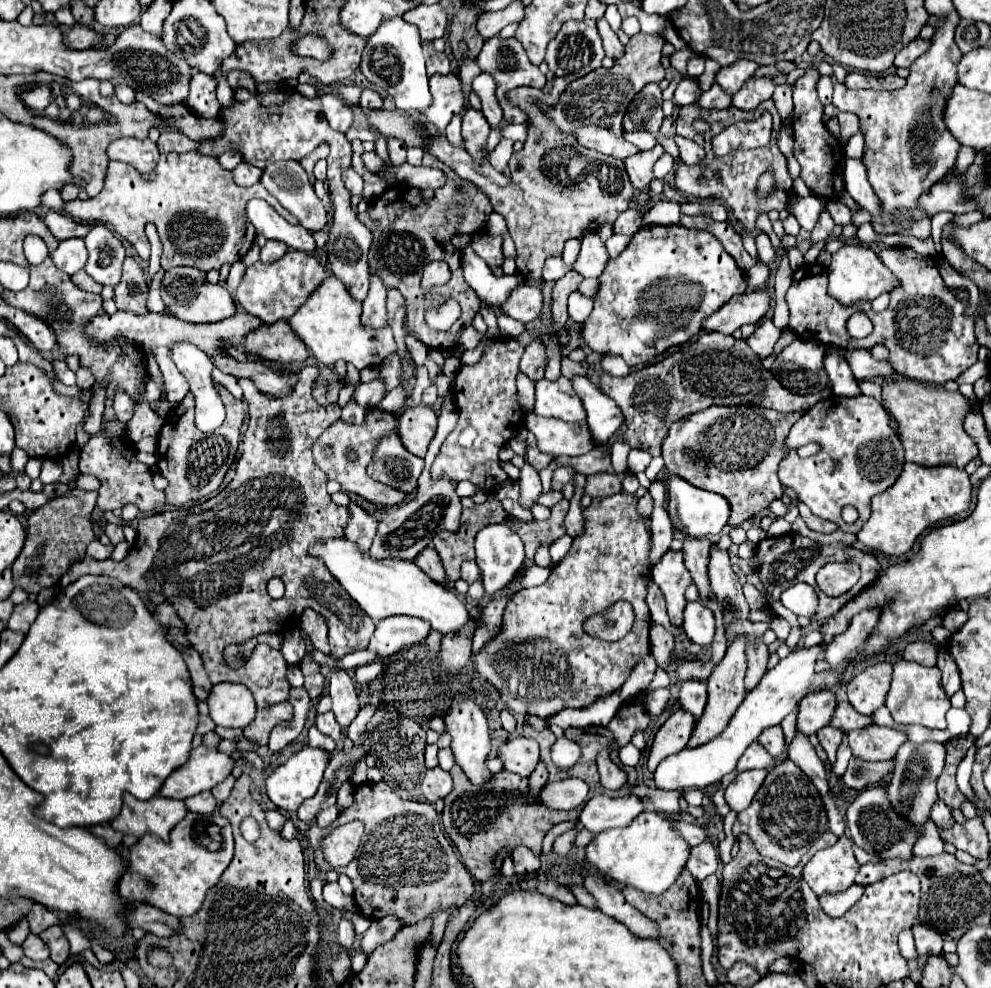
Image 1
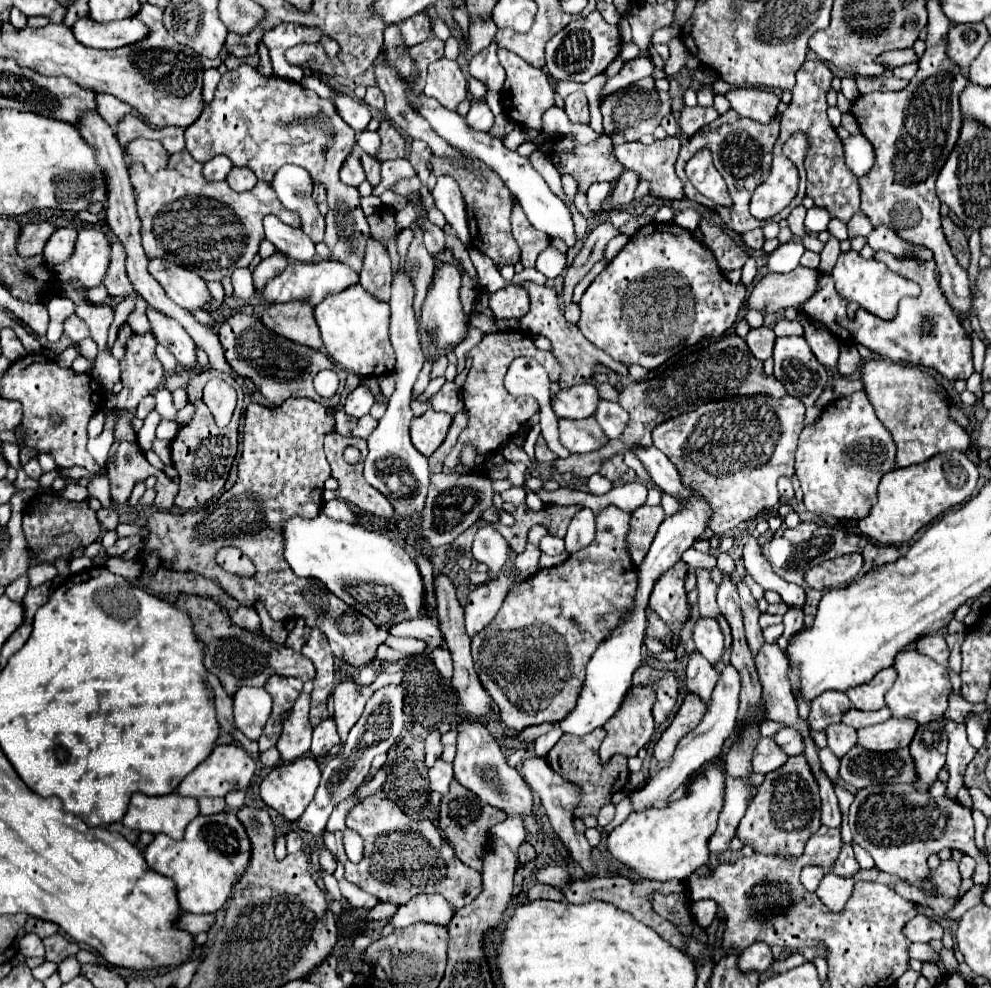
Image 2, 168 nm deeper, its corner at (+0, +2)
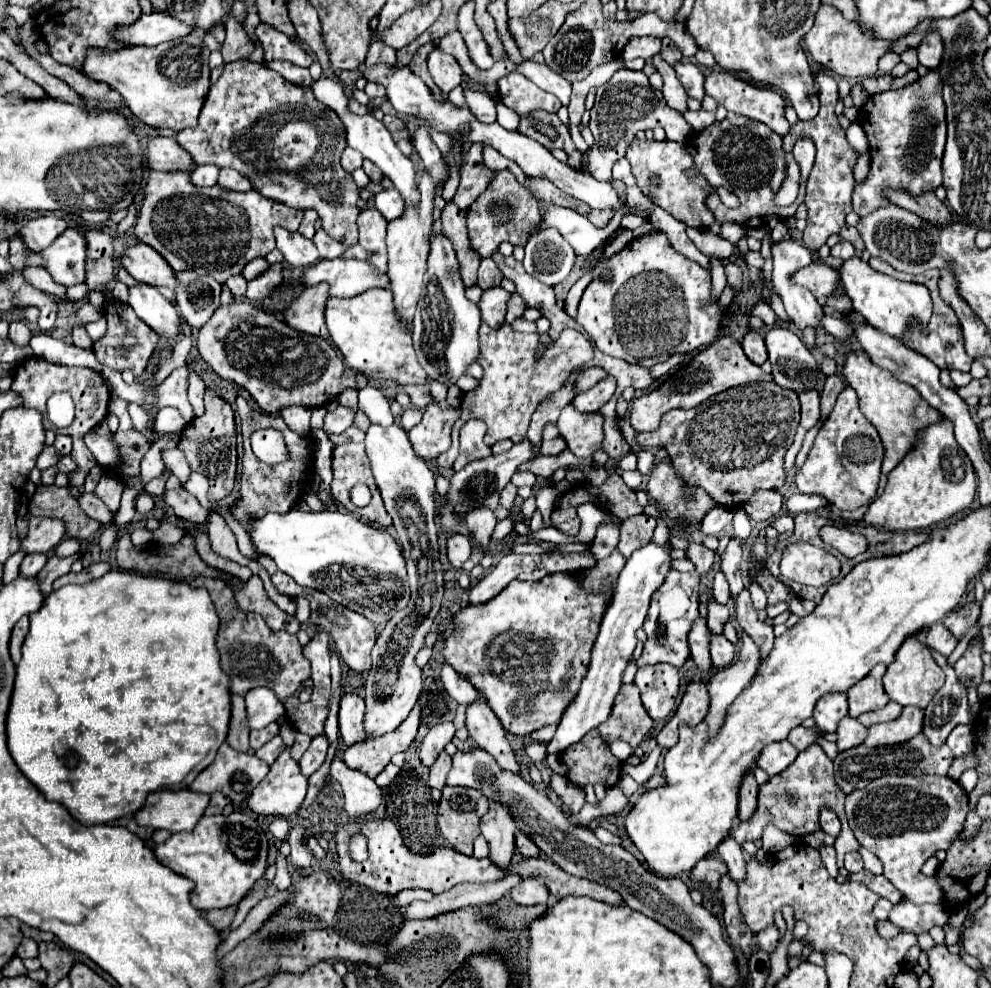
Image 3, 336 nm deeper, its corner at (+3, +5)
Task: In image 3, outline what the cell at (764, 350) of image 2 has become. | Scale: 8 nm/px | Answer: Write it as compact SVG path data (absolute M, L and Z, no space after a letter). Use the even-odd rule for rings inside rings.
M747 331L743 337L743 351L745 355L755 363L755 365L763 365L767 361L767 349L765 349L765 341L763 335L757 331Z

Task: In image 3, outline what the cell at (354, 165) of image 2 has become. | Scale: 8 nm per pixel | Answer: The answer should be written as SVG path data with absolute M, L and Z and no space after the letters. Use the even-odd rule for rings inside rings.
M345 147L343 155L341 155L341 165L343 165L343 169L345 169L347 173L353 173L355 169L361 167L361 163L363 163L361 153L355 151L355 149L351 149L351 147Z

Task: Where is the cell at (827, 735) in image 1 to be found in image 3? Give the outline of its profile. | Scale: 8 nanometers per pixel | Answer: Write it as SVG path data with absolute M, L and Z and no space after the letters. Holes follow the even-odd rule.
M847 715L847 717L843 717L843 721L839 721L835 733L837 733L837 749L845 751L845 749L857 747L859 743L865 741L867 727L863 727L857 719Z

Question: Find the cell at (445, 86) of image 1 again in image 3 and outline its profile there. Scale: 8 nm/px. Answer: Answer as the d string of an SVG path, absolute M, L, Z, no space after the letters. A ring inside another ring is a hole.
M435 49L429 55L427 65L429 65L429 73L431 73L435 85L441 89L443 95L449 95L457 85L461 85L463 71L461 71L459 63L455 61L455 57Z

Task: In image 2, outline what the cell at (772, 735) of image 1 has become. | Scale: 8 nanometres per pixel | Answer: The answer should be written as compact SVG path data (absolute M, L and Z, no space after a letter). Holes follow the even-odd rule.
M782 728L776 736L774 736L774 742L778 746L782 746L782 750L788 754L788 756L798 756L804 752L804 736L794 730L794 728Z

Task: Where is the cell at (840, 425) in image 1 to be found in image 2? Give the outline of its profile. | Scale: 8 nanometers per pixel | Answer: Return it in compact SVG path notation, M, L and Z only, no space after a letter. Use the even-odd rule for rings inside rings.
M864 392L838 398L828 404L820 420L802 430L796 452L796 474L804 490L804 504L814 514L830 514L846 520L864 518L872 502L880 478L894 470L896 446L890 432L876 418Z

